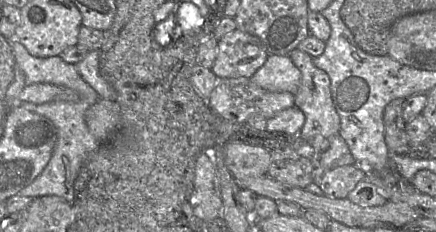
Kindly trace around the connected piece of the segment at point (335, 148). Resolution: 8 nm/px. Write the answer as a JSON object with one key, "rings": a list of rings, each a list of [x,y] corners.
{"rings":[[[335,134],[329,139],[329,147],[321,152],[314,160],[314,179],[318,184],[322,175],[328,170],[340,166],[354,165],[355,160],[340,134]]]}

